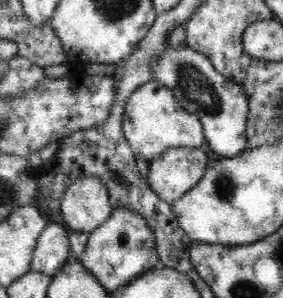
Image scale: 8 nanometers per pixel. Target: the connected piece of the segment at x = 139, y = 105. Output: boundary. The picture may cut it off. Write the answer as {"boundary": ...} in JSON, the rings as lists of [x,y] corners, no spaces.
{"boundary":[[[152,80],[134,89],[124,105],[122,117],[123,133],[132,148],[134,157],[141,155],[147,162],[158,157],[166,148],[205,147],[206,137],[201,119],[194,113],[188,113],[176,100],[174,92],[158,80]]]}

